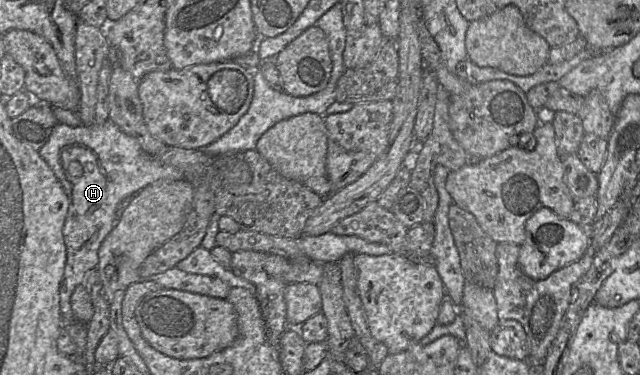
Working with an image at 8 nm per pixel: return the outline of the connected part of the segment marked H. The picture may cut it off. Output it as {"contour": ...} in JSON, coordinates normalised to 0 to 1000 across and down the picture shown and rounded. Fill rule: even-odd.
{"contour":[[[173,317],[138,336],[91,328],[61,397],[61,411],[95,485],[106,525],[98,605],[103,701],[92,787],[95,837],[116,848],[111,787],[130,755],[136,725],[152,715],[155,661],[183,592],[184,552],[230,493],[284,477],[286,459],[248,440],[247,424],[230,408],[209,360],[191,349]]]}

